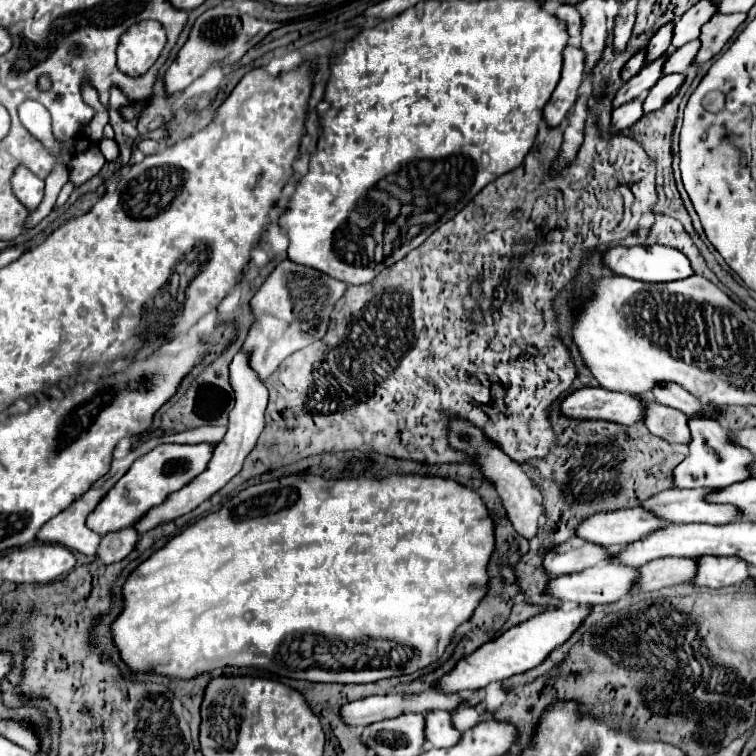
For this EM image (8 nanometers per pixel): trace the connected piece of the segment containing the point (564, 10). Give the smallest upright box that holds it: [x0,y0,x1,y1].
[556,5,582,41]

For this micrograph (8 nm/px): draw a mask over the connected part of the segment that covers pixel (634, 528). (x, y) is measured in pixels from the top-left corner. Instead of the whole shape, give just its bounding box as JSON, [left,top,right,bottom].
[576,507,664,547]

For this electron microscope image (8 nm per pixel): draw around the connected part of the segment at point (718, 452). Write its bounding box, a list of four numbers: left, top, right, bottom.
[674,415,754,489]

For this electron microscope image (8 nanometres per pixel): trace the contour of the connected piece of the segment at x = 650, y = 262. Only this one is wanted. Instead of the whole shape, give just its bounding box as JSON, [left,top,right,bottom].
[602,245,692,283]

